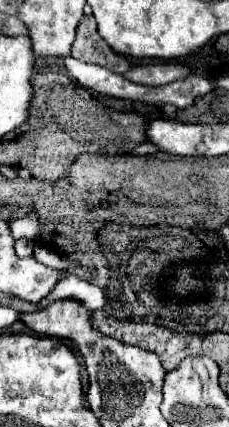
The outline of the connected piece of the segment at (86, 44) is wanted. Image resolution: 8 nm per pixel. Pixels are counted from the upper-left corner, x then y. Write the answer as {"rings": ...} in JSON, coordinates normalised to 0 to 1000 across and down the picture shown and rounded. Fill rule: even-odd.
{"rings":[[[367,37],[367,47],[349,52],[341,66],[341,84],[332,98],[314,108],[314,131],[358,141],[358,145],[393,145],[393,150],[428,150],[454,155],[507,173],[541,173],[568,164],[568,145],[533,131],[515,131],[428,80],[419,70],[419,47],[410,37]]]}

